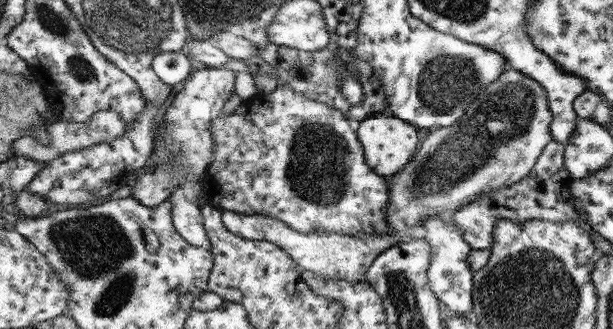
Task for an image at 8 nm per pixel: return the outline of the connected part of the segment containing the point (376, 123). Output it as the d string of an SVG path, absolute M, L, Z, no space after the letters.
M388 113L374 114L357 123L358 141L363 149L365 164L378 175L391 176L405 168L407 160L417 150L414 126L403 119L393 118Z

